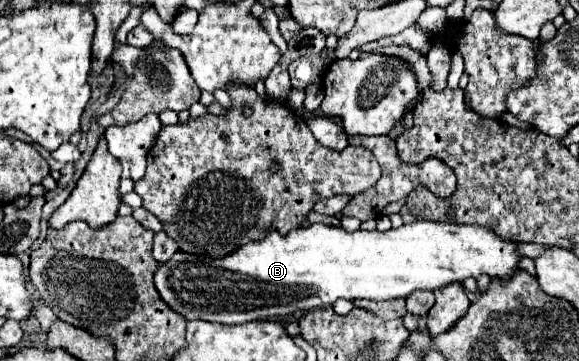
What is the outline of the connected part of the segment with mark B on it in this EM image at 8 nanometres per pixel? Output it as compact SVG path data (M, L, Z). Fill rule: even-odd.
M418 220L414 224L404 224L398 230L390 228L386 232L378 232L378 230L372 230L372 232L364 232L364 230L346 232L344 228L332 228L332 226L324 226L324 224L312 224L308 228L296 228L296 230L288 232L286 238L280 236L276 230L272 230L272 232L268 232L268 236L264 240L260 240L260 242L248 242L246 246L238 248L236 252L232 252L232 254L228 254L224 258L218 258L218 260L212 260L212 258L206 258L206 256L194 256L194 254L186 254L186 252L176 252L170 262L158 266L158 272L154 276L154 284L156 284L156 290L160 292L162 300L174 312L182 314L186 320L206 320L206 322L216 322L216 324L244 324L244 322L252 322L252 320L266 320L266 318L290 314L290 312L296 312L296 310L312 310L312 308L330 306L338 298L346 298L346 300L356 300L356 298L388 300L388 298L400 298L400 296L406 298L406 296L410 296L416 290L432 290L434 292L434 290L444 288L444 286L454 284L454 282L462 284L466 278L478 280L478 276L482 276L482 274L490 276L492 280L506 282L506 280L510 280L518 272L520 258L522 258L522 254L518 252L518 244L516 242L500 238L492 230L476 226L476 224L454 224L454 222L426 222L426 220Z

